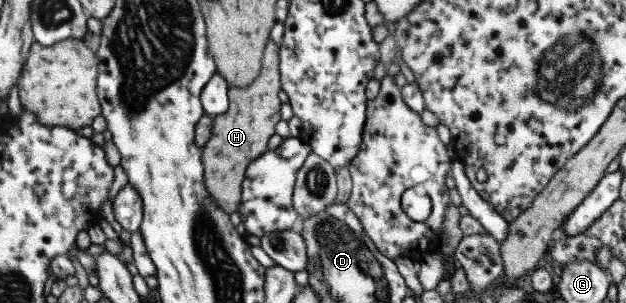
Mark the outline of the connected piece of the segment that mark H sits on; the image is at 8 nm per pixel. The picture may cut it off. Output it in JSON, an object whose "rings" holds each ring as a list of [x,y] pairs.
{"rings":[[[270,38],[262,56],[259,76],[247,88],[229,88],[228,109],[220,115],[213,116],[210,139],[201,148],[204,183],[219,208],[228,215],[239,208],[242,199],[242,182],[248,164],[268,150],[268,140],[275,134],[275,125],[281,120],[279,49],[275,41]]]}

